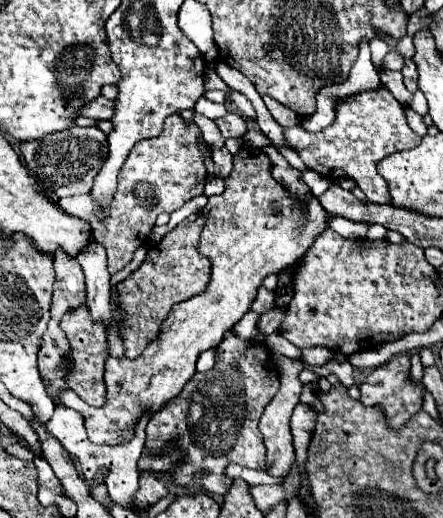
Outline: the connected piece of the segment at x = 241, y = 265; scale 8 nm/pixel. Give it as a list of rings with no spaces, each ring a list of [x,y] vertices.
[[[242,146],[236,162],[232,174],[226,178],[224,194],[210,196],[202,210],[206,226],[200,238],[200,252],[212,260],[212,278],[206,290],[190,298],[190,308],[176,304],[162,324],[158,338],[136,360],[108,356],[104,406],[96,408],[82,402],[71,389],[59,393],[58,399],[64,406],[84,416],[88,438],[94,444],[130,442],[138,418],[146,410],[156,414],[166,406],[194,374],[198,356],[204,350],[216,348],[224,332],[250,310],[262,280],[292,266],[308,252],[314,238],[328,228],[328,214],[314,196],[308,202],[298,202],[272,178],[272,164],[264,150]]]

